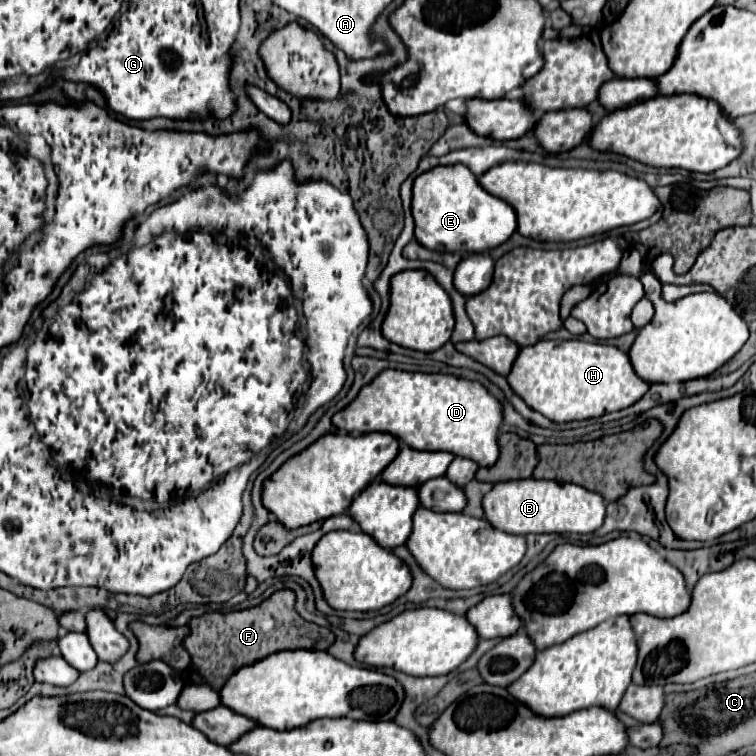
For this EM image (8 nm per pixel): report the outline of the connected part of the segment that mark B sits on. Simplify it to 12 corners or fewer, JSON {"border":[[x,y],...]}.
{"border":[[546,479],[496,483],[482,499],[500,531],[592,533],[606,501]]}

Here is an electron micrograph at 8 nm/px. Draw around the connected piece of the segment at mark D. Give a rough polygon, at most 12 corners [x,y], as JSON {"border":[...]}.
{"border":[[384,369],[332,417],[492,467],[502,407],[476,381]]}

